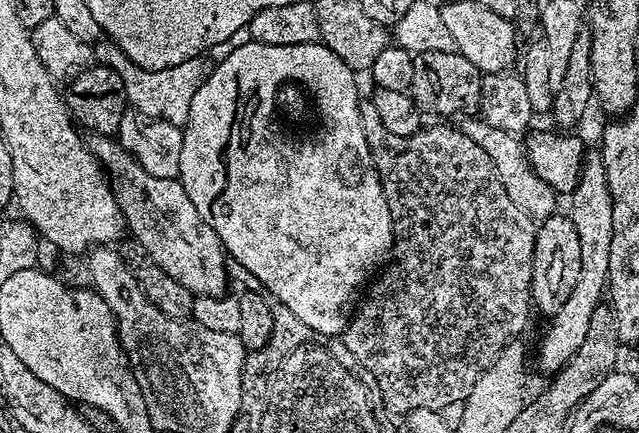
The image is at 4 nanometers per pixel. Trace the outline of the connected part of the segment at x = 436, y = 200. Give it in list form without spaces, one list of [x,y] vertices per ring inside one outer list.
[[[370,104],[361,105],[360,115],[364,121],[364,131],[372,159],[376,170],[380,173],[380,179],[386,192],[386,200],[390,204],[394,223],[394,253],[383,273],[371,283],[370,289],[367,291],[367,294],[369,293],[368,299],[366,299],[366,294],[363,301],[359,303],[358,309],[353,313],[348,327],[344,329],[342,341],[344,341],[345,348],[372,373],[372,378],[376,381],[381,396],[384,397],[384,406],[390,413],[407,416],[418,408],[441,411],[448,404],[467,402],[470,392],[474,392],[474,384],[478,384],[482,372],[486,372],[486,368],[490,368],[490,364],[494,364],[496,357],[510,343],[517,341],[521,337],[520,333],[527,328],[528,313],[533,313],[534,310],[532,261],[534,260],[534,244],[536,243],[538,226],[526,211],[510,200],[509,193],[506,192],[506,187],[502,184],[496,171],[496,165],[492,162],[487,151],[475,143],[470,136],[464,135],[455,125],[432,126],[429,130],[428,127],[422,128],[414,136],[403,138],[402,136],[394,136],[394,132],[386,132],[386,124],[382,124],[381,117]]]

